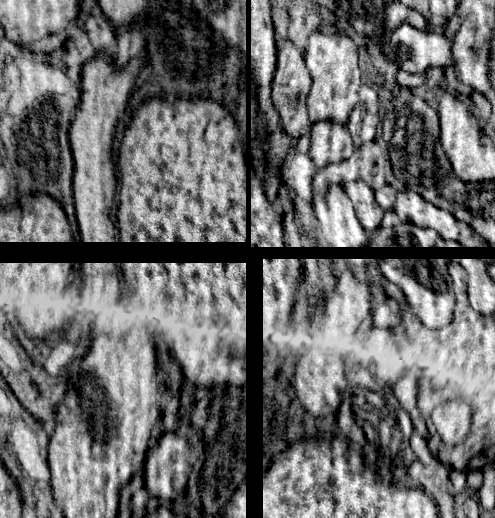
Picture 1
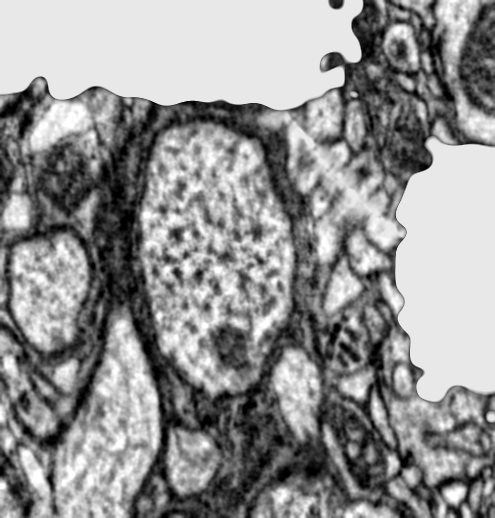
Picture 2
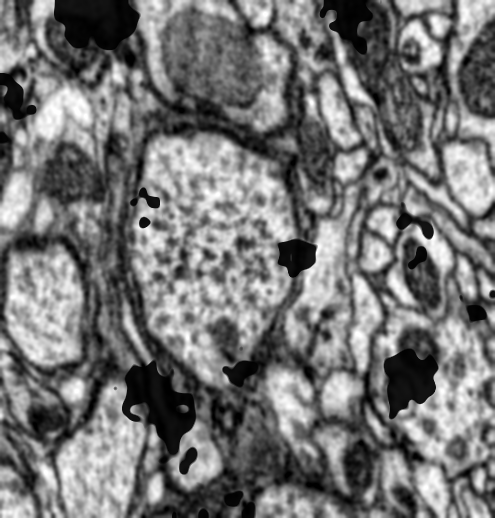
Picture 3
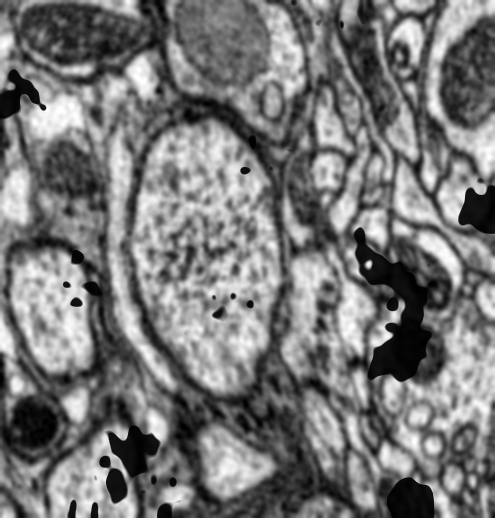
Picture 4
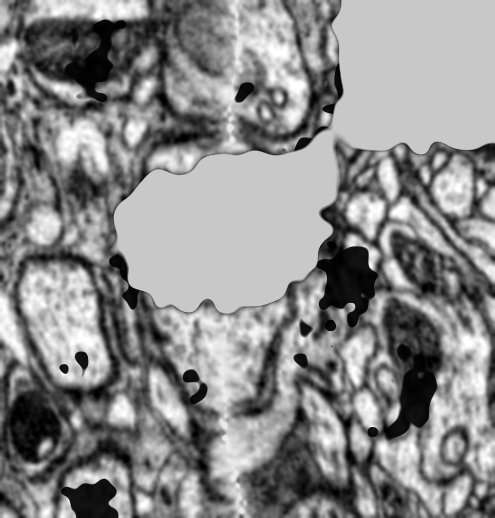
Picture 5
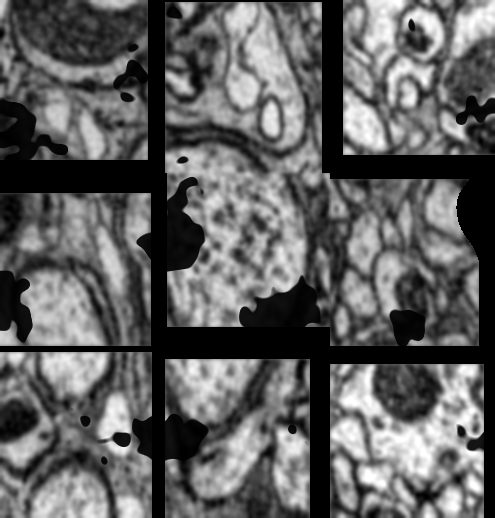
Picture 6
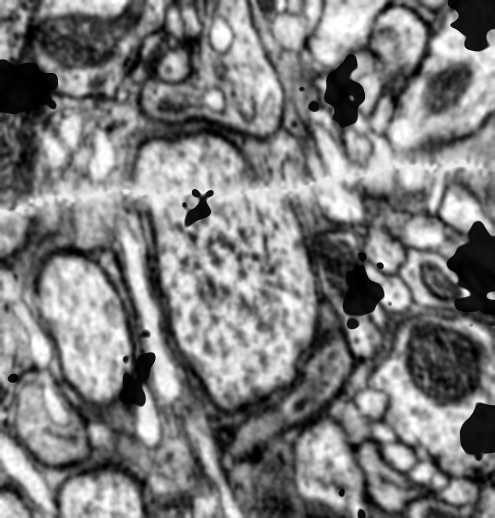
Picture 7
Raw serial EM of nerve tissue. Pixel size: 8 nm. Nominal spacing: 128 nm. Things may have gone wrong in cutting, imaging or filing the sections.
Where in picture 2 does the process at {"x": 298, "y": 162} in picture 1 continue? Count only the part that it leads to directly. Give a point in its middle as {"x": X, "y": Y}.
{"x": 320, "y": 204}

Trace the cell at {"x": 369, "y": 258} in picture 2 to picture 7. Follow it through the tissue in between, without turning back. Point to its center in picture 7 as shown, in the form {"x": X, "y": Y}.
{"x": 389, "y": 290}

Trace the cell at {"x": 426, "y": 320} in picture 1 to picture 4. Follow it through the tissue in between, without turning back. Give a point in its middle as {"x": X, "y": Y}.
{"x": 429, "y": 270}

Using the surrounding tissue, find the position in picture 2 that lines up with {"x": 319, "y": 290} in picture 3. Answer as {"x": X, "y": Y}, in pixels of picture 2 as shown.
{"x": 325, "y": 303}

